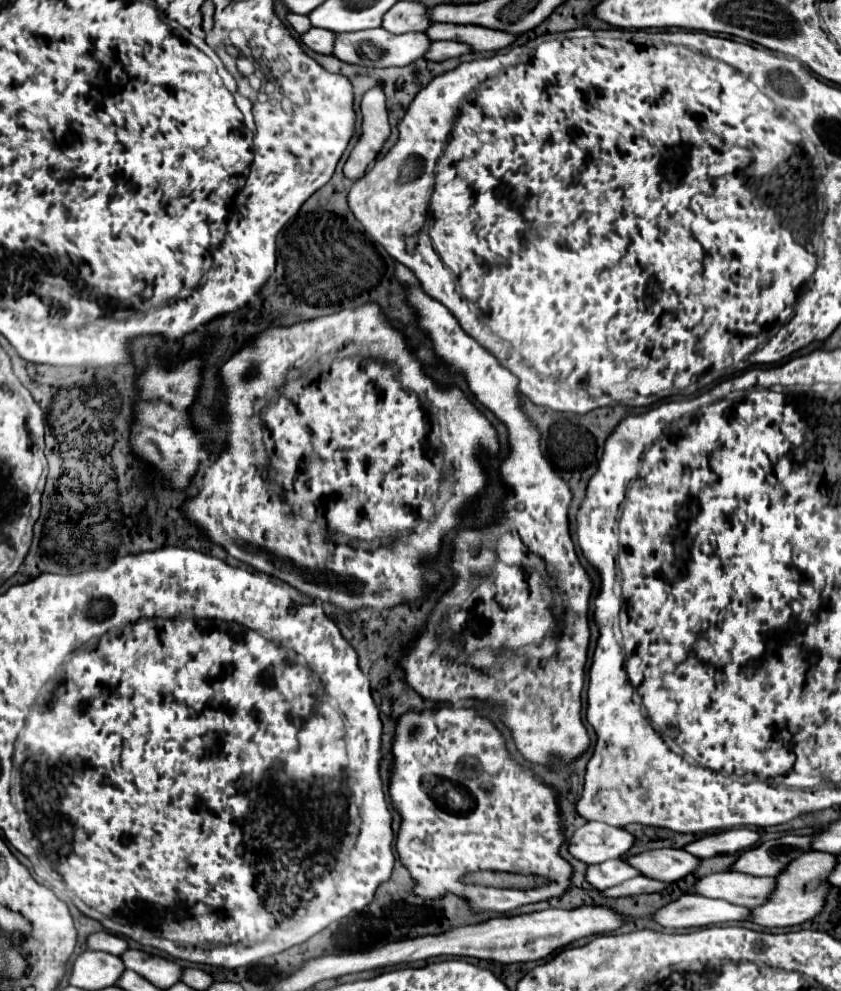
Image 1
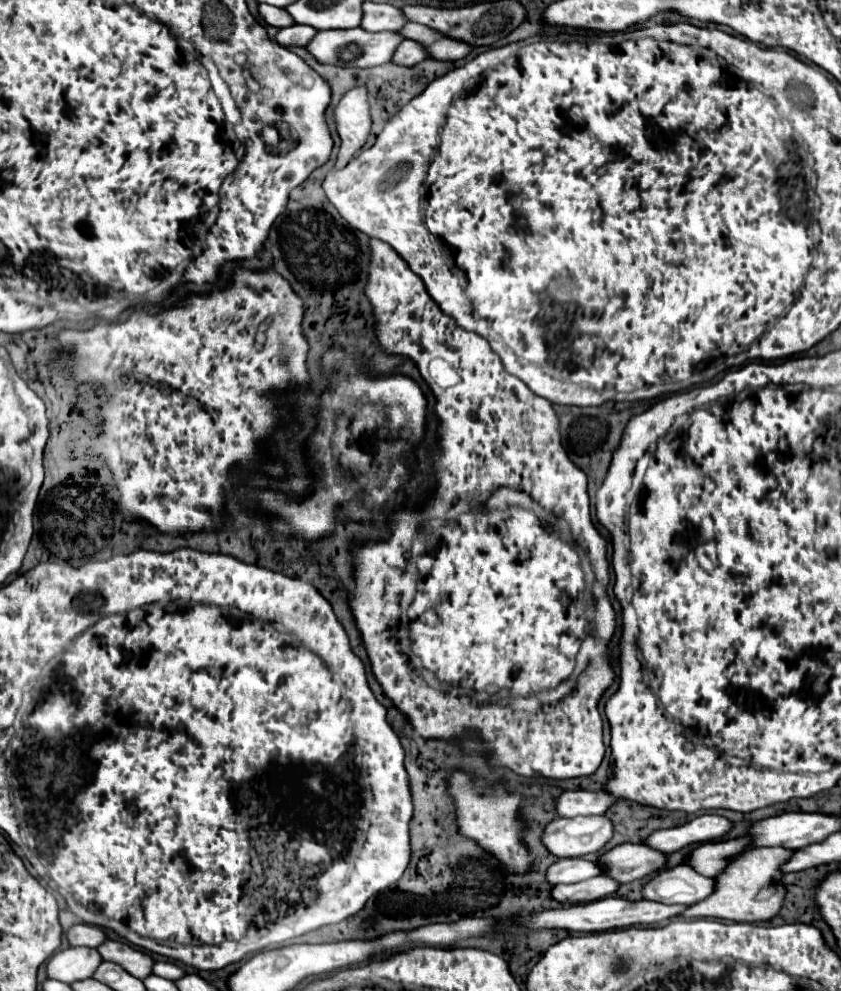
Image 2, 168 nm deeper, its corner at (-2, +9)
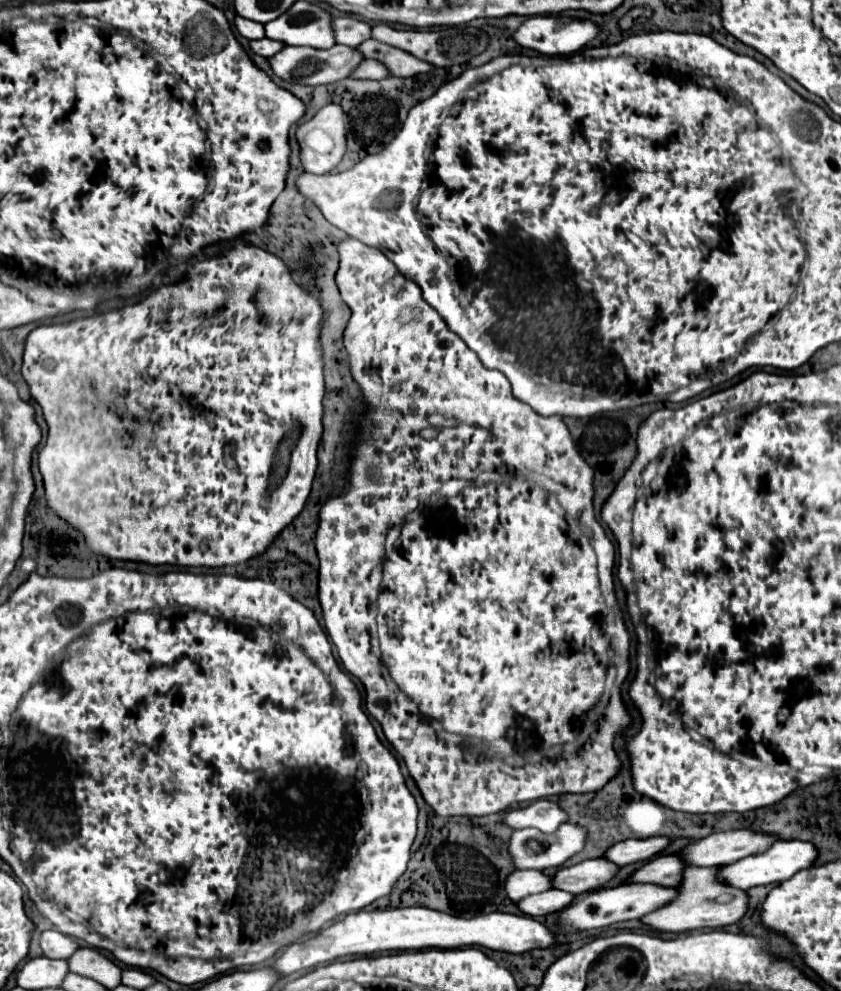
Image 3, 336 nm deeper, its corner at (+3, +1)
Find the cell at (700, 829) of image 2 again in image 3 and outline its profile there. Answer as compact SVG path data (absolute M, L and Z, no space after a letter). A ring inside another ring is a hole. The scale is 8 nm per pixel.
M652 837L652 839L626 839L620 843L614 843L606 853L604 859L608 859L614 865L628 865L628 863L640 863L652 859L652 853L660 853L668 847L668 837Z

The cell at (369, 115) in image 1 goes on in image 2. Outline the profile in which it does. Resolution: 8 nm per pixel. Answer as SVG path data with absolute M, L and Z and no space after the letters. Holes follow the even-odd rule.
M355 87L345 93L345 97L335 107L337 129L341 137L341 149L337 155L337 169L345 167L353 155L365 145L371 133L371 107L365 87Z

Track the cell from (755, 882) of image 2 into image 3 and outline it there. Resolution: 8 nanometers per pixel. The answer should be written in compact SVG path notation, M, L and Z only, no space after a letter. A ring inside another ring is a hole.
M688 867L682 871L682 881L676 885L676 897L646 915L640 917L644 925L650 925L658 931L682 933L692 929L718 929L732 923L738 923L748 909L748 895L744 891L736 891L734 887L724 887L716 883L716 867Z

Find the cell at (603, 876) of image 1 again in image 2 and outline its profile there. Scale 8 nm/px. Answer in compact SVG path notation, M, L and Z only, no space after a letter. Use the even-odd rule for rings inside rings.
M559 859L559 863L547 869L547 881L557 883L579 883L591 877L603 875L605 869L597 861L589 859Z

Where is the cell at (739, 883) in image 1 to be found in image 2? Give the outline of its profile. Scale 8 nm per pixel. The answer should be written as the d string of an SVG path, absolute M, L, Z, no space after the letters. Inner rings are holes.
M679 865L657 873L655 879L645 885L643 895L651 901L693 905L707 899L715 891L715 883L715 877L705 877L689 865Z

